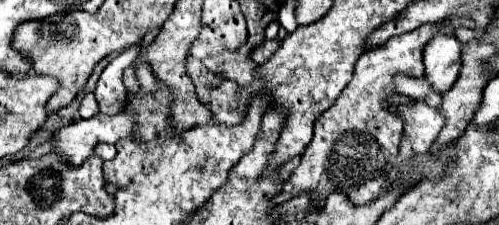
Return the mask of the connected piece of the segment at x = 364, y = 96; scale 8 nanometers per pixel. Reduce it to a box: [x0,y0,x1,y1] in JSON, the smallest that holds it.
[280,17,476,209]

